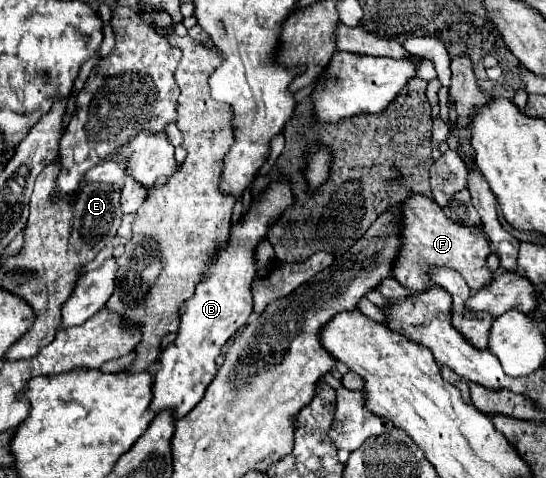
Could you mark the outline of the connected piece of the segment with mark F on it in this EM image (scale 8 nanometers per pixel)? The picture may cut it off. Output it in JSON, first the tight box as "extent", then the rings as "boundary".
{"extent":[394,194,492,292],"boundary":[[[414,194],[404,202],[402,222],[404,222],[402,250],[394,264],[394,278],[404,288],[412,292],[428,290],[432,286],[430,280],[432,266],[446,266],[460,272],[472,290],[480,290],[492,282],[492,272],[486,266],[486,258],[492,250],[480,228],[460,226],[452,222],[434,200],[428,200],[426,196],[420,194]]]}

